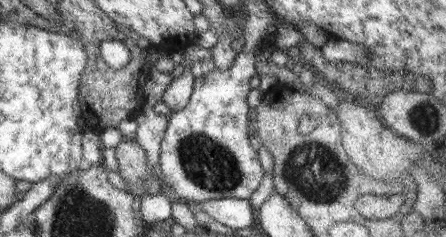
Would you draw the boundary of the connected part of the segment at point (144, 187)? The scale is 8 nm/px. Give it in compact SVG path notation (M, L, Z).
M127 139L125 142L115 148L115 155L119 162L119 174L128 184L126 190L129 194L142 196L144 194L157 194L165 190L162 181L152 180L152 176L142 178L148 174L146 168L147 154L143 148L136 142L136 139Z

